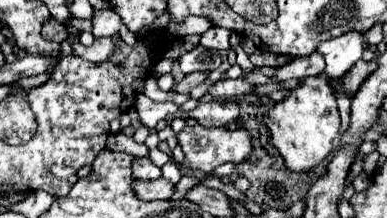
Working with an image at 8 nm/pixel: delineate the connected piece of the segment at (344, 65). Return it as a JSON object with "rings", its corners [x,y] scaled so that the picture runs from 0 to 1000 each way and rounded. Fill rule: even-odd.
{"rings":[[[902,142],[886,151],[866,179],[835,188],[819,234],[835,252],[845,307],[840,335],[855,362],[881,353],[886,335],[897,335],[907,317],[907,298],[917,298],[922,271],[933,271],[938,252],[938,142]]]}

